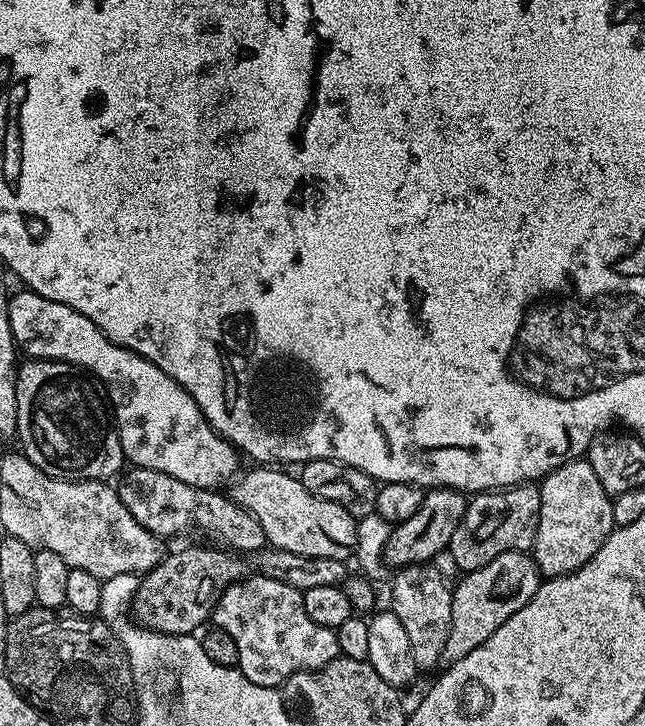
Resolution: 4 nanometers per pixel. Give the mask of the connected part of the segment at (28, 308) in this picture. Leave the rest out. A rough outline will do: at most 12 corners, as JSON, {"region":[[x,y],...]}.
{"region":[[8,301],[25,357],[108,391],[135,467],[213,490],[238,449],[154,362],[62,302]]}

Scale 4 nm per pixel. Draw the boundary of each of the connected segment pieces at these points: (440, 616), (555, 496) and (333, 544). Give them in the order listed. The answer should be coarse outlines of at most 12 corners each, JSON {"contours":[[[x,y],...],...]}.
{"contours":[[[435,567],[395,573],[390,610],[417,669],[444,659],[452,588]],[[587,459],[538,484],[530,555],[541,577],[577,572],[614,527]],[[276,466],[235,477],[232,501],[271,547],[347,561],[357,517]]]}

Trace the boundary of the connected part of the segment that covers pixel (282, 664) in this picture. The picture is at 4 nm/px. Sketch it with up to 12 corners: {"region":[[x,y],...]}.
{"region":[[248,574],[216,604],[240,673],[279,689],[340,655],[304,593]]}

